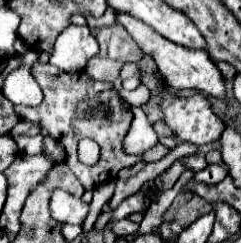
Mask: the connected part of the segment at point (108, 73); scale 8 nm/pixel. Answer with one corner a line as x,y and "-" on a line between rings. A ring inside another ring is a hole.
118,22
112,26
90,28
90,32
100,44
100,52
86,66
86,72
90,72
94,80
114,82
124,64
140,62
144,56
140,46
134,44
132,36

